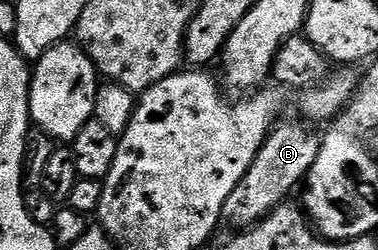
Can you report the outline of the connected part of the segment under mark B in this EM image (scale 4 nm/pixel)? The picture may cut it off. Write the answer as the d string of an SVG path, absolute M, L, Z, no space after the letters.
M301 118L286 119L274 124L269 137L262 148L256 153L248 173L238 182L236 189L228 197L224 208L225 218L235 223L235 228L245 229L265 219L270 212L275 211L279 204L285 202L290 190L301 184L312 169L316 157L322 148L321 138L313 135L307 124Z

